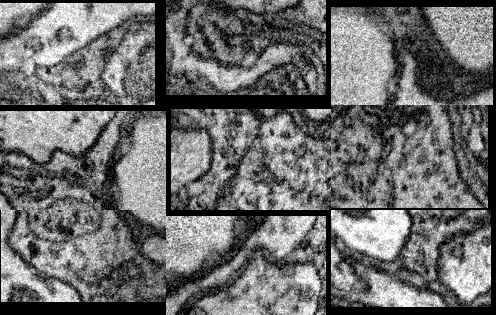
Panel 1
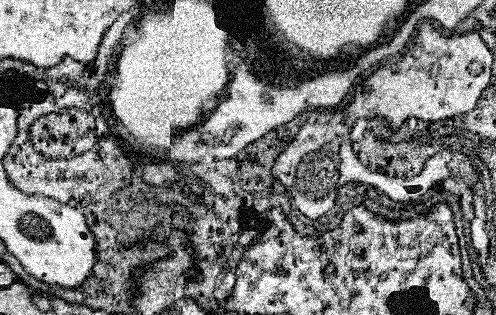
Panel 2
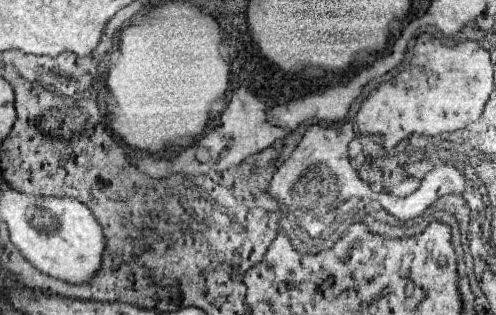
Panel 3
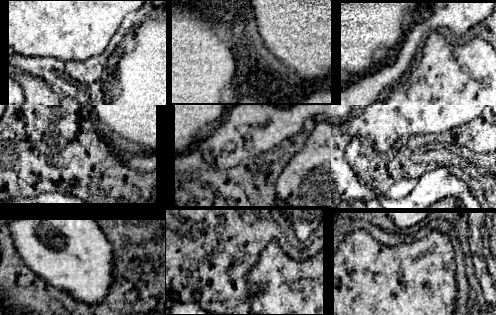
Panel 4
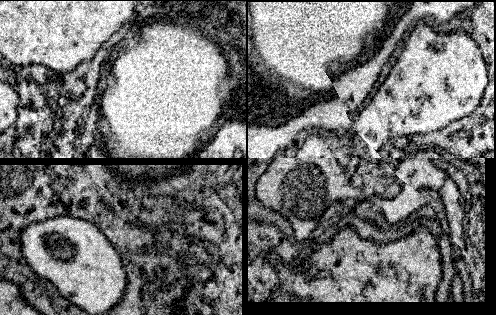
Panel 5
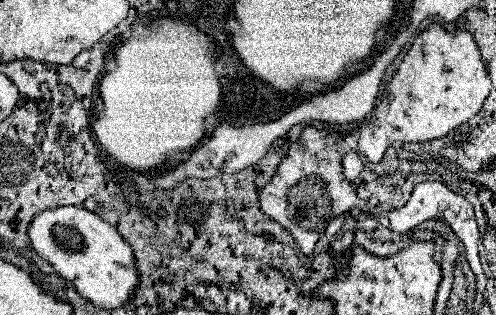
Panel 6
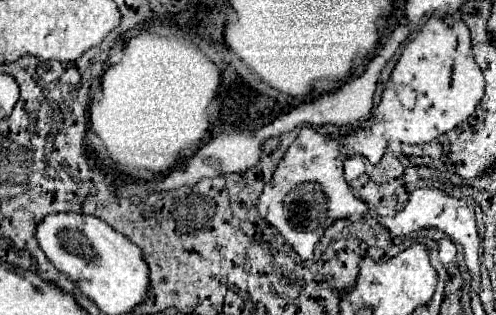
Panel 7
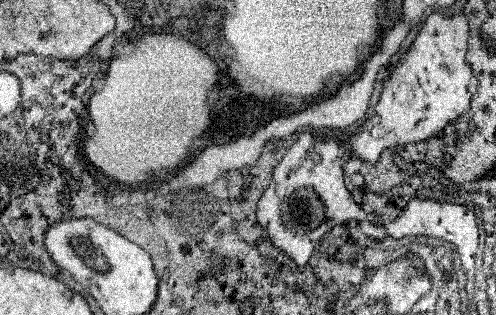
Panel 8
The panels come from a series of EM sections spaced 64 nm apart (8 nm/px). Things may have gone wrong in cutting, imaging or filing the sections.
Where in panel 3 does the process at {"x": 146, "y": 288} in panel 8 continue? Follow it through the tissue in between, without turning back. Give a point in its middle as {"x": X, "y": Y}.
{"x": 61, "y": 237}

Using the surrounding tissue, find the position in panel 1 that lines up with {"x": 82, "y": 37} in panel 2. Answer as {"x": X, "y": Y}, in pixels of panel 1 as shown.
{"x": 81, "y": 136}

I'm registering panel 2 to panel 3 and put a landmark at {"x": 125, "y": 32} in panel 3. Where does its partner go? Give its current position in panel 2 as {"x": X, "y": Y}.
{"x": 126, "y": 44}

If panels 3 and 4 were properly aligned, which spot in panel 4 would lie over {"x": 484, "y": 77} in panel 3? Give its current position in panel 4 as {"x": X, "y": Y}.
{"x": 493, "y": 80}

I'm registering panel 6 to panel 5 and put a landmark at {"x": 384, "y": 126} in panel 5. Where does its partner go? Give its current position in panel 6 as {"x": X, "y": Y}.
{"x": 391, "y": 131}

